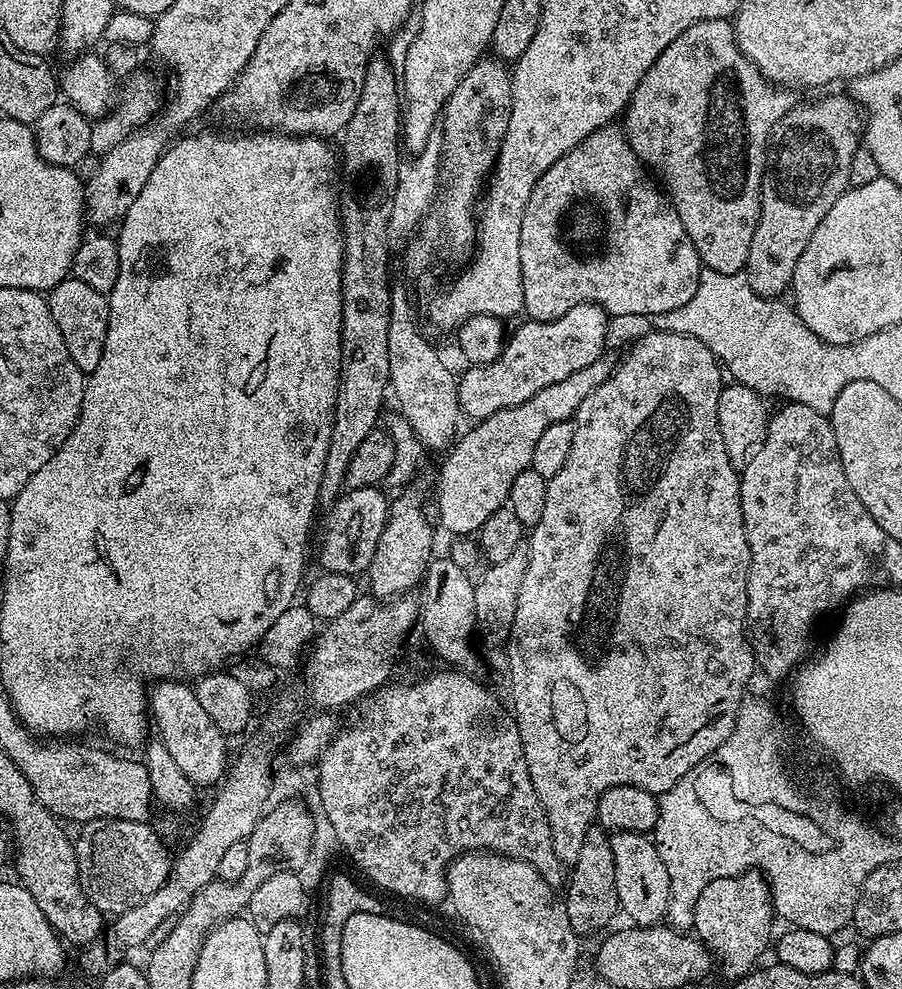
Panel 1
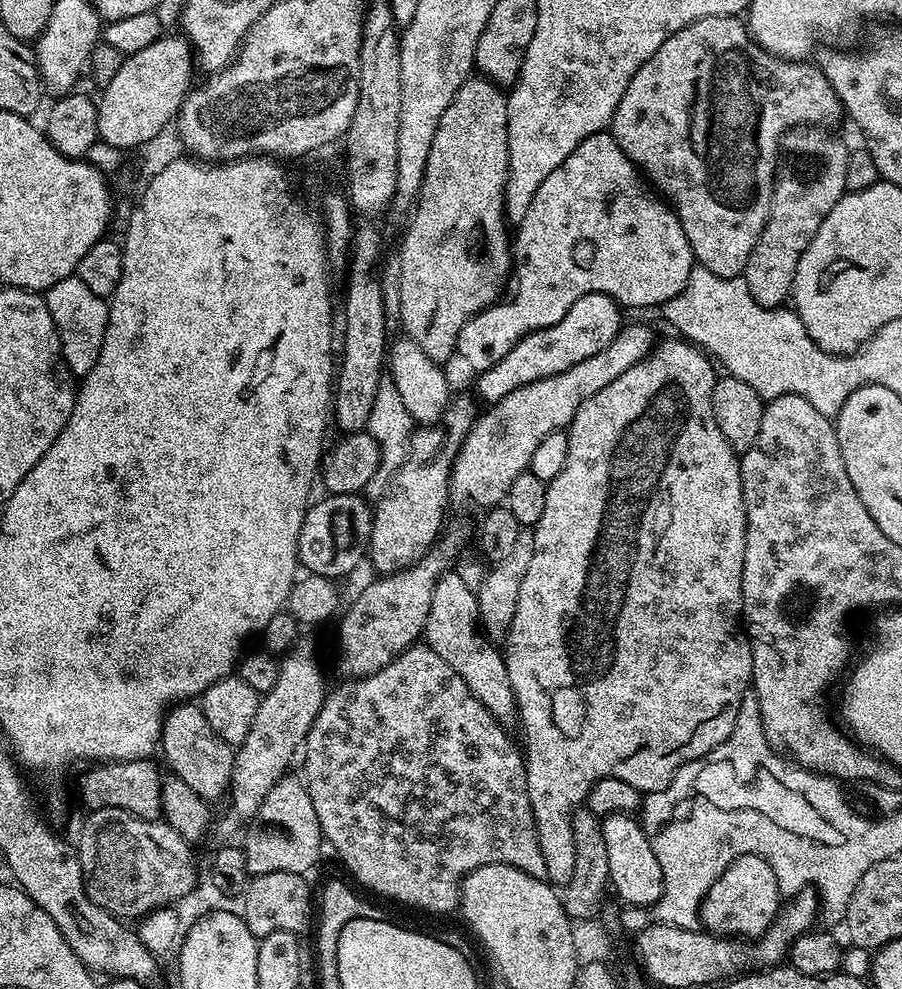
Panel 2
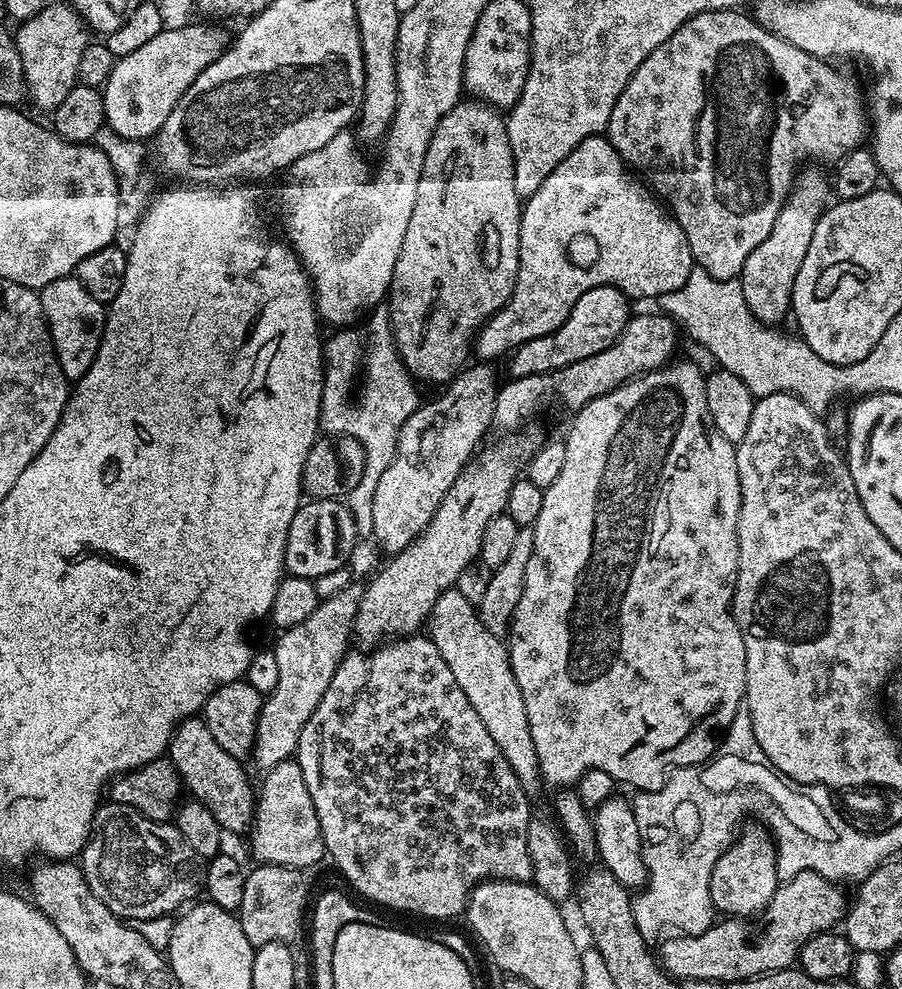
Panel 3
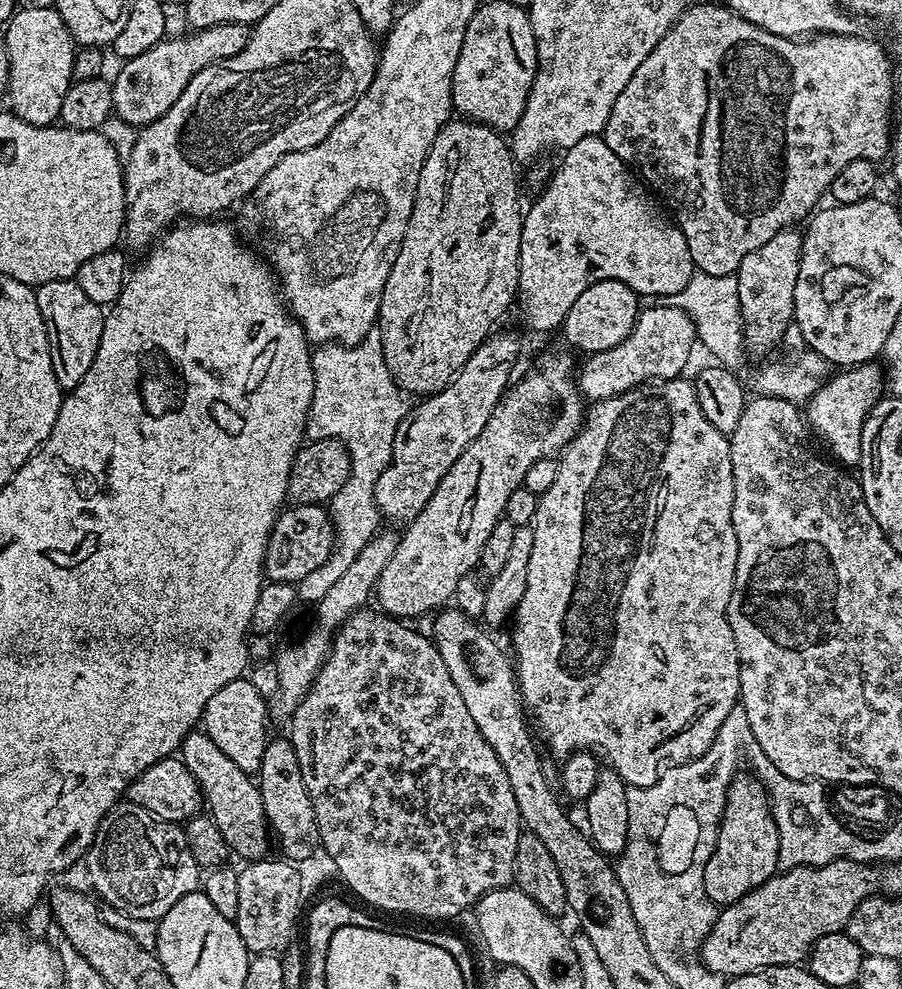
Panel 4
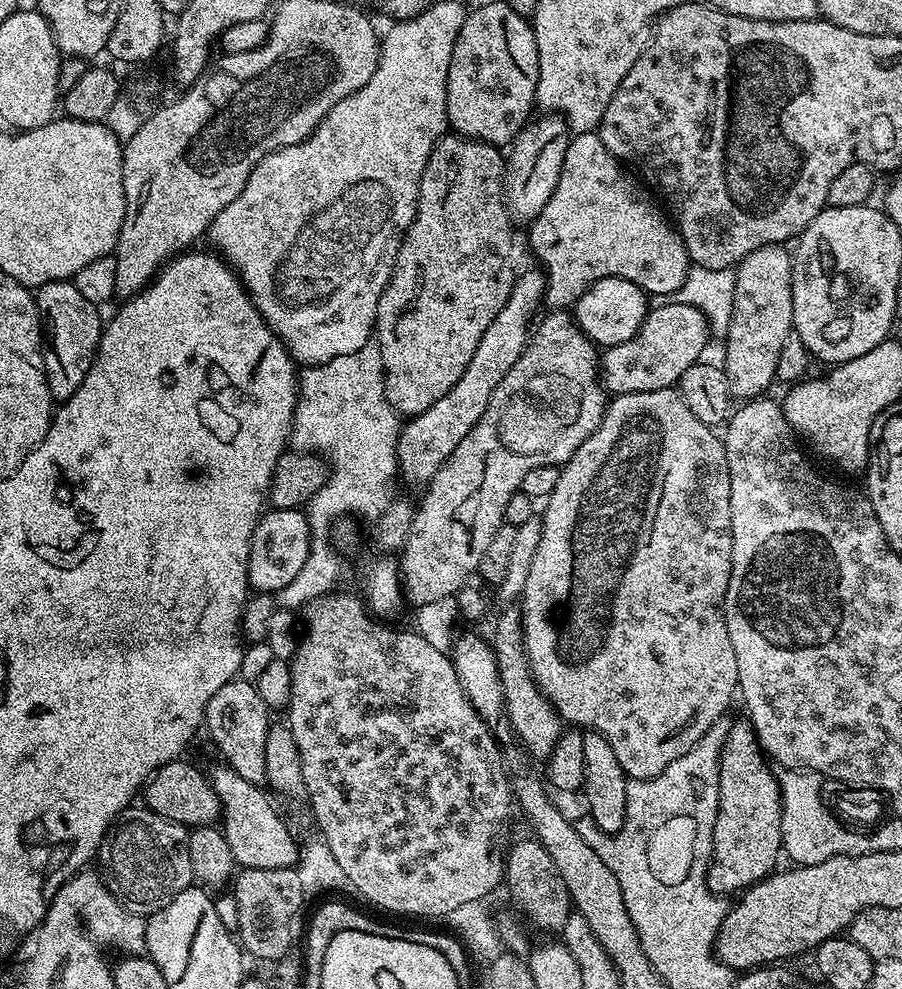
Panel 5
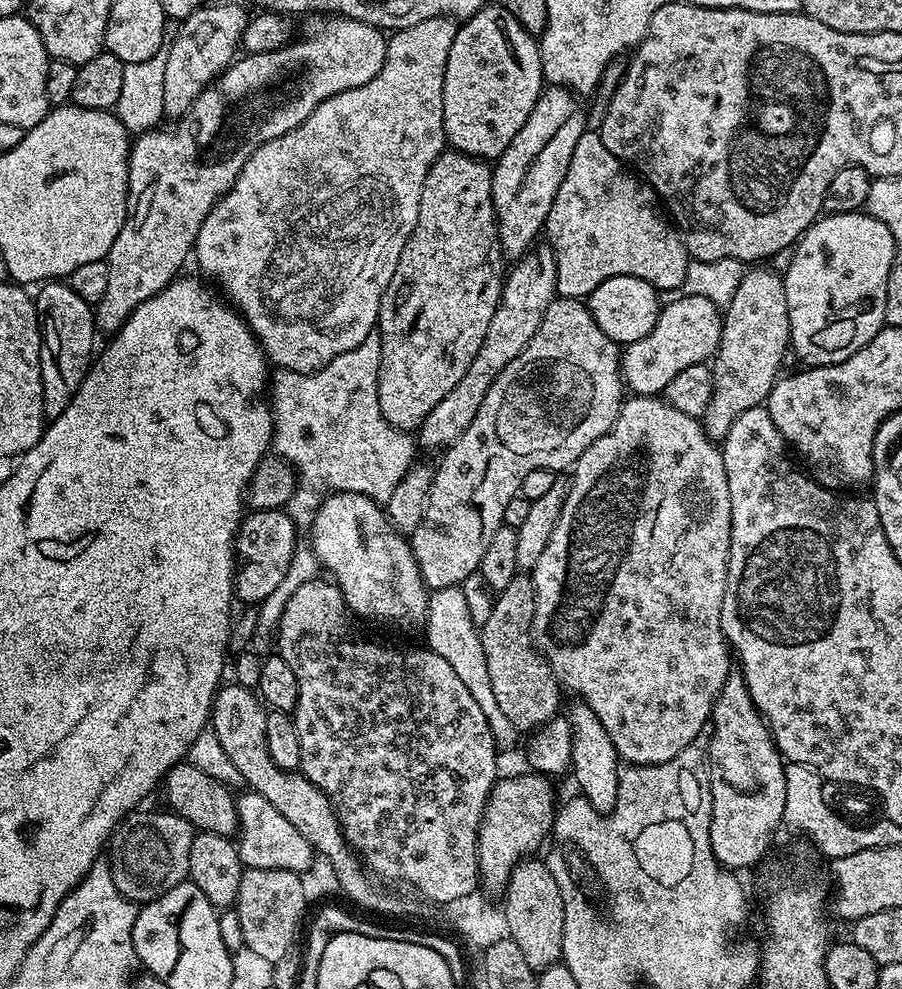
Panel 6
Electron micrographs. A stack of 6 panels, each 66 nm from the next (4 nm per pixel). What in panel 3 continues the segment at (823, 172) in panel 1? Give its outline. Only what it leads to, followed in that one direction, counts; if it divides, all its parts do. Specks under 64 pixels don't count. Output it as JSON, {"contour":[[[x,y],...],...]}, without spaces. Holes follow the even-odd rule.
{"contour":[[[801,171],[794,182],[778,218],[774,218],[774,230],[766,234],[766,242],[762,242],[762,246],[750,250],[750,258],[746,258],[746,266],[742,266],[738,277],[746,306],[750,306],[750,314],[769,326],[779,325],[779,320],[789,315],[794,278],[798,278],[798,270],[802,270],[802,258],[806,258],[806,250],[810,250],[814,226],[818,226],[821,214],[830,204],[830,180],[827,175]]]}

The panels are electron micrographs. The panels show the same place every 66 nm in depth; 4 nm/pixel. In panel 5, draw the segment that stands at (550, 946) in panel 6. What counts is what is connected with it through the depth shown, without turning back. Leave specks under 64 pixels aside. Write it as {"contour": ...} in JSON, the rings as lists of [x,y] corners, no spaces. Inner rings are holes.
{"contour":[[[527,839],[518,841],[509,852],[506,852],[504,861],[506,888],[508,884],[508,892],[512,895],[517,910],[525,912],[534,927],[559,933],[573,911],[574,905],[568,899],[568,891],[550,854],[546,854],[546,850],[540,845],[539,840]]]}

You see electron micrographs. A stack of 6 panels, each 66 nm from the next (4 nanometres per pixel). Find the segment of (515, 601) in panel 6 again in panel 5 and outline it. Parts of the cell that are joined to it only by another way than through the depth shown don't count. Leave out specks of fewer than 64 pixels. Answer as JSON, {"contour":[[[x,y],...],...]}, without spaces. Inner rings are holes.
{"contour":[[[505,605],[500,611],[490,635],[490,643],[498,666],[499,681],[502,682],[505,719],[513,735],[520,738],[529,754],[540,762],[546,762],[560,737],[562,721],[549,700],[541,694],[529,670],[519,607]]]}

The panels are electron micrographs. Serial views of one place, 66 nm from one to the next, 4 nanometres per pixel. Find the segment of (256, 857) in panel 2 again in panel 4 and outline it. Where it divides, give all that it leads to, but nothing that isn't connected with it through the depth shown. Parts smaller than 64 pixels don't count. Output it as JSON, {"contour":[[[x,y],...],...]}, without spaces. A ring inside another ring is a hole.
{"contour":[[[269,739],[262,754],[258,773],[258,783],[262,794],[262,806],[268,819],[271,835],[280,843],[280,848],[287,859],[297,862],[310,857],[322,848],[314,806],[308,797],[306,782],[302,782],[302,766],[298,766],[298,754],[291,739]]]}

